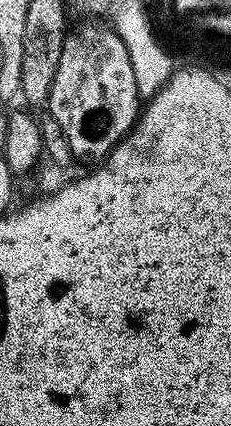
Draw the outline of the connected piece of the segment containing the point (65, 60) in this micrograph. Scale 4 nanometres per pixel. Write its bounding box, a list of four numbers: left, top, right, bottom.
[46,20,141,164]

